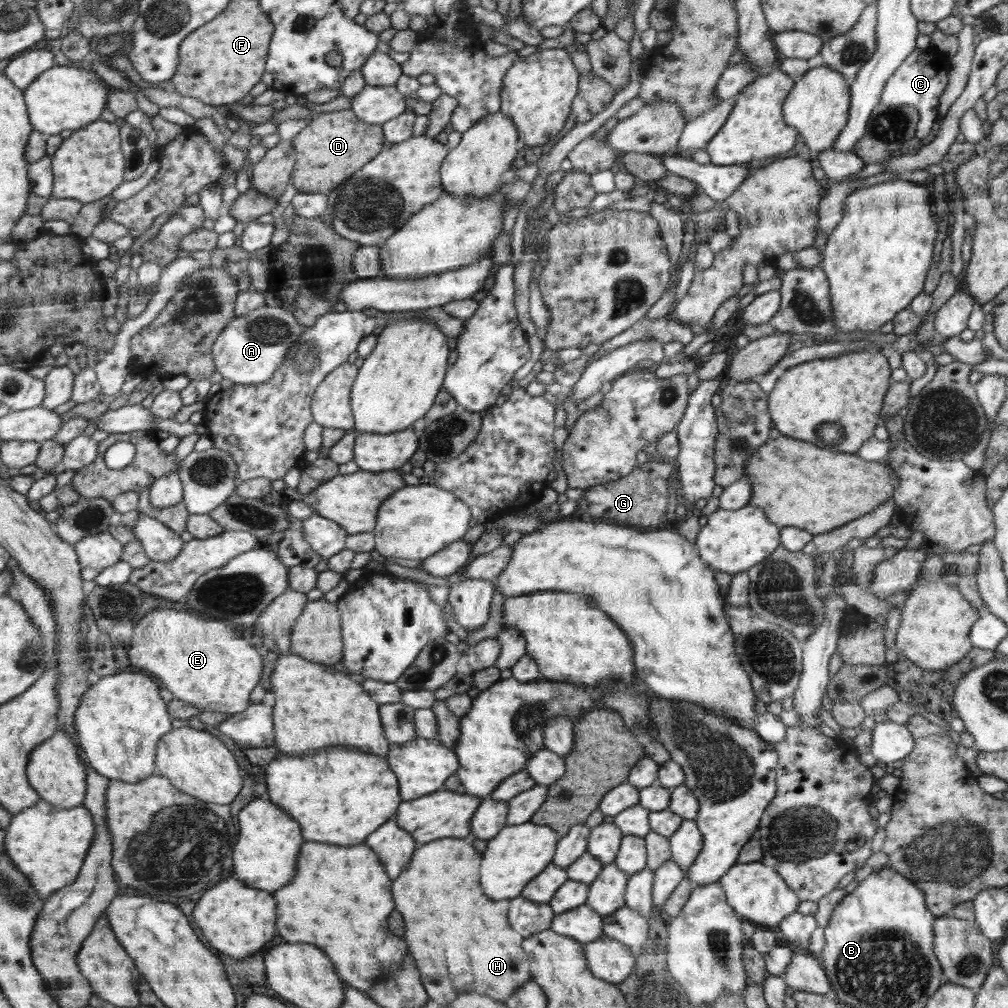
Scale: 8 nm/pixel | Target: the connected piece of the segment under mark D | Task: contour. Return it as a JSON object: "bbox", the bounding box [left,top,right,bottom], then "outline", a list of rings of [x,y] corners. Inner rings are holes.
{"bbox":[291,109,384,195],"outline":[[[352,109],[317,114],[291,141],[297,150],[292,184],[302,193],[325,195],[372,161],[384,148],[382,126],[362,122]]]}

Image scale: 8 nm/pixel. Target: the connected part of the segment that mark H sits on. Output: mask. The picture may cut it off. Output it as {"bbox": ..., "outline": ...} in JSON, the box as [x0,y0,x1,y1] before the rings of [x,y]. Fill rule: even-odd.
{"bbox":[394,838,532,1006],"outline":[[[440,838],[428,844],[419,844],[414,851],[414,862],[406,866],[406,874],[394,880],[394,902],[398,902],[398,912],[404,918],[404,928],[406,928],[404,938],[406,942],[410,942],[408,950],[414,954],[414,958],[418,958],[418,966],[422,966],[422,978],[426,978],[425,990],[429,999],[437,1003],[442,1002],[442,1006],[452,1002],[458,995],[470,992],[490,995],[490,998],[506,1002],[518,987],[532,978],[527,958],[524,958],[524,952],[520,948],[522,935],[508,926],[508,918],[506,918],[508,900],[490,900],[484,894],[484,890],[470,890],[470,888],[478,888],[480,862],[482,862],[480,852],[474,850],[468,839]],[[456,902],[464,902],[466,918],[470,918],[470,924],[458,924],[458,926],[474,926],[474,928],[442,928],[442,926],[456,926],[456,922],[462,922],[458,920],[458,916],[452,916],[452,912],[448,912],[450,910],[448,906]]]}

